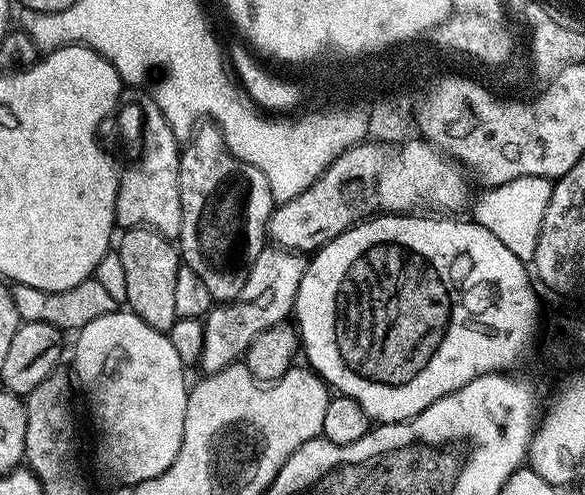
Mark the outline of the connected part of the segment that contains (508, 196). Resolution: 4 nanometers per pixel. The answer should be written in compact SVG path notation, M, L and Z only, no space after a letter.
M521 176L512 182L495 184L485 189L486 193L473 203L472 219L475 224L484 226L516 258L523 262L533 261L536 254L536 242L540 238L540 222L544 222L544 210L548 210L548 202L552 198L554 185L549 176Z

